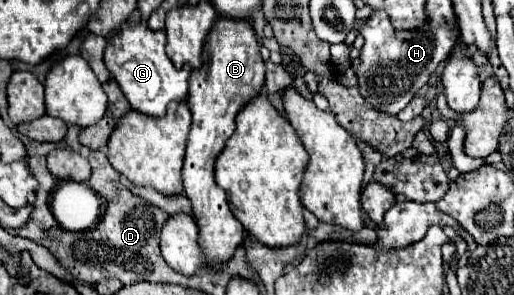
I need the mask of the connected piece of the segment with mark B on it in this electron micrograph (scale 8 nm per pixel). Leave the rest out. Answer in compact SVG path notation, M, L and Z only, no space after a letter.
M218 17L206 39L202 53L204 65L190 75L188 109L192 113L192 129L188 135L186 157L184 157L184 193L192 203L196 225L200 231L200 247L206 261L212 265L224 265L242 243L244 227L236 221L228 207L226 193L214 179L216 157L222 153L226 141L234 133L234 119L238 111L250 103L264 85L264 61L258 51L258 39L248 21L234 21Z

